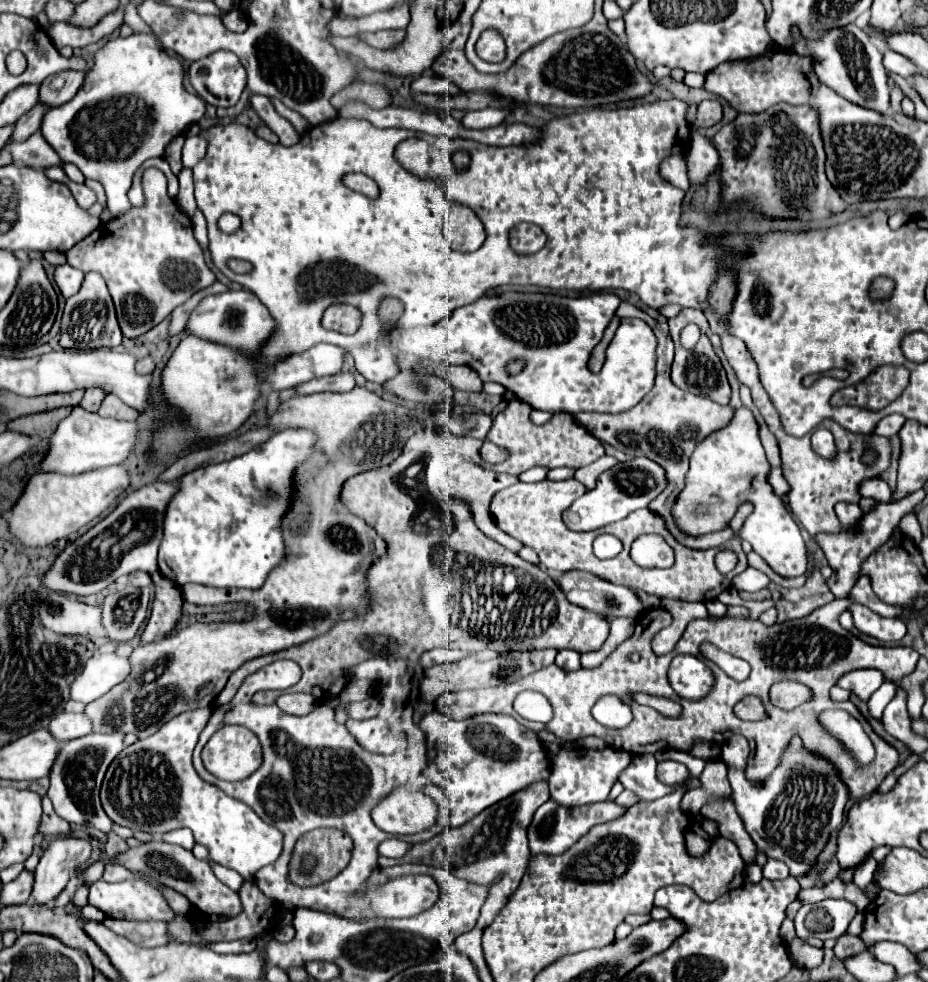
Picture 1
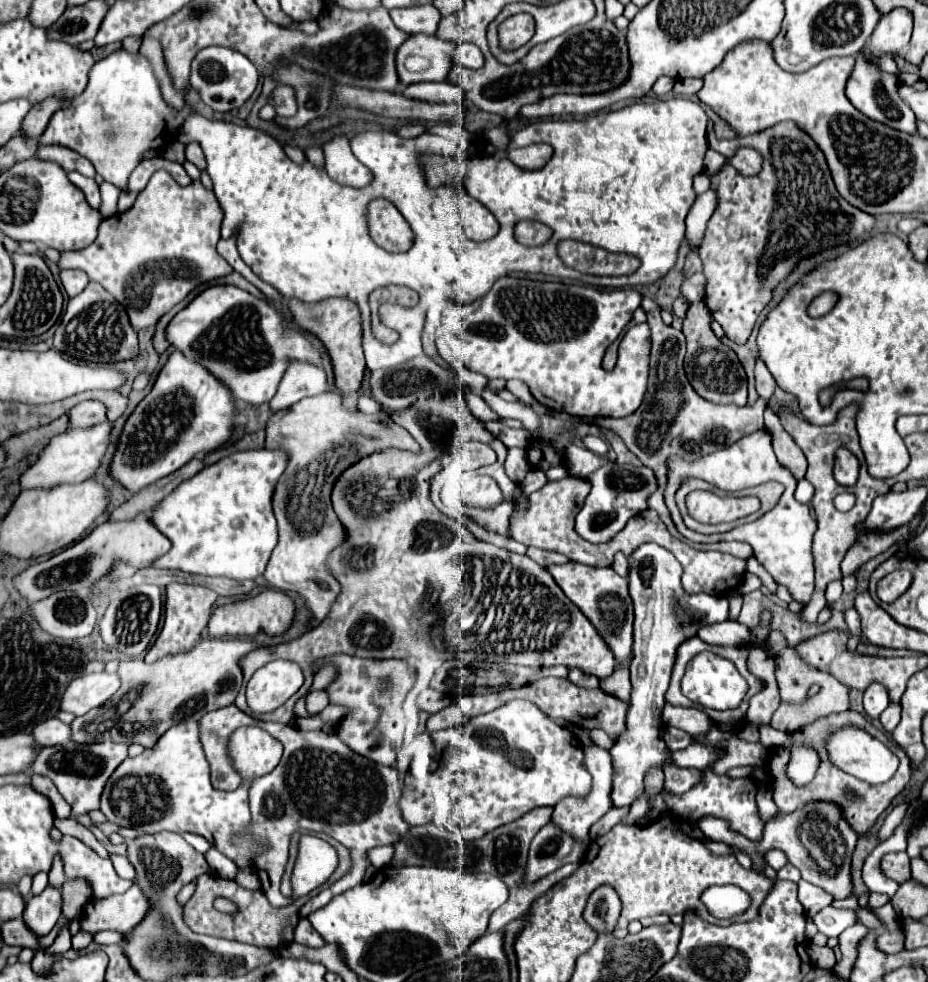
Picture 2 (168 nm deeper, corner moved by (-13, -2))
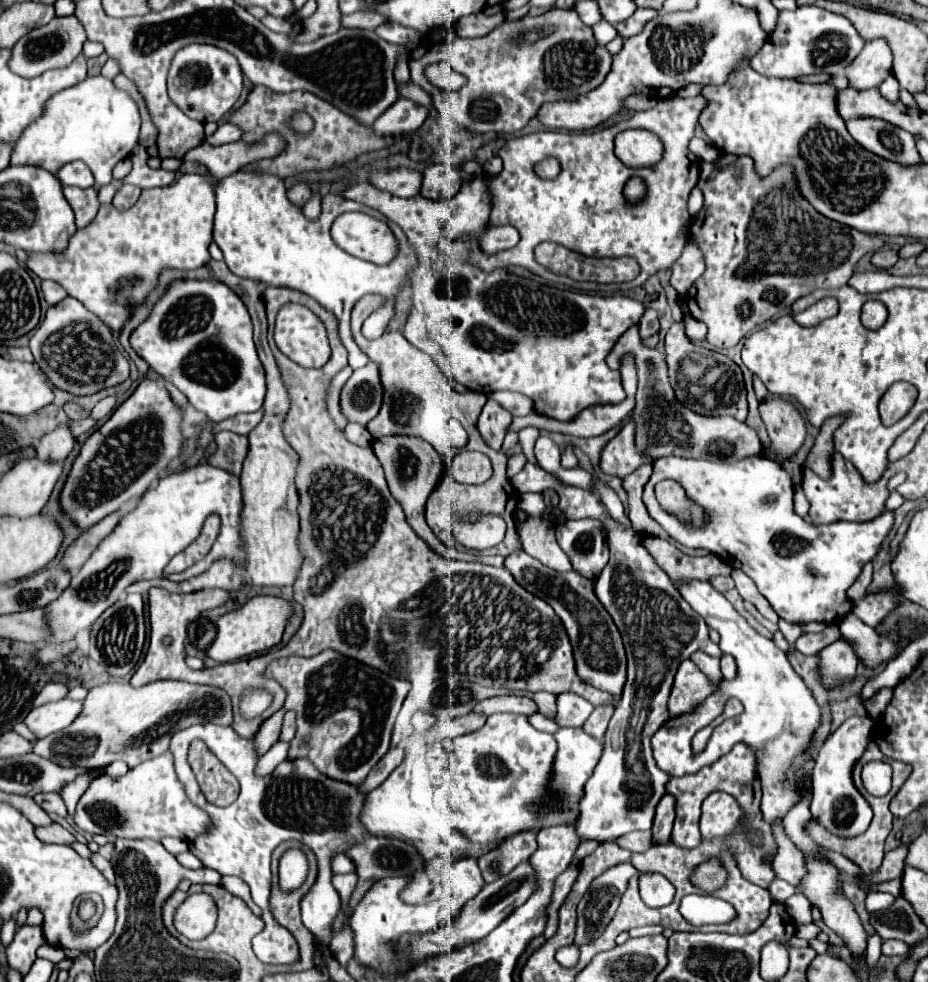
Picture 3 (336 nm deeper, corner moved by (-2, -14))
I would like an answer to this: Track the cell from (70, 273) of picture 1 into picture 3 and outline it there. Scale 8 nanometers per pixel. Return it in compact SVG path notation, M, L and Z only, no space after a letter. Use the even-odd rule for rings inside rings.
M44 280L42 282L42 292L44 292L44 298L46 298L46 302L50 306L56 306L58 302L62 302L68 296L68 292L62 290L62 286L52 282L52 280Z

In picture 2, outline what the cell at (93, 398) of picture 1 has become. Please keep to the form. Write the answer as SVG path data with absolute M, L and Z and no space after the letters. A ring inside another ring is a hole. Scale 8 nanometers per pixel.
M87 400L69 410L69 428L87 428L105 420L105 406L97 400Z

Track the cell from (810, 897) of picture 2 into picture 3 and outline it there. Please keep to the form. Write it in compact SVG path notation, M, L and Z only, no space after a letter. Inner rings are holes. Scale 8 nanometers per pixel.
M794 894L790 896L786 902L786 910L788 914L794 918L796 924L806 924L806 922L812 922L812 906L810 902L802 896L802 894Z

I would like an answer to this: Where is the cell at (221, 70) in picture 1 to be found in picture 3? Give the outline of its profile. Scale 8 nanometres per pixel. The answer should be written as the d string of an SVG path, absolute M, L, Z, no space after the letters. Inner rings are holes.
M190 44L178 50L178 54L174 56L168 74L168 96L186 116L202 124L218 122L226 112L232 110L240 94L242 70L238 66L238 60L230 52L210 44Z

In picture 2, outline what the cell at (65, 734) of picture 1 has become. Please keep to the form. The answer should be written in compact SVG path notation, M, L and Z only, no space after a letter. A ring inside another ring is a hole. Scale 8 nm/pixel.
M47 718L33 728L31 736L35 740L35 746L55 746L61 742L69 742L71 730L57 718Z

